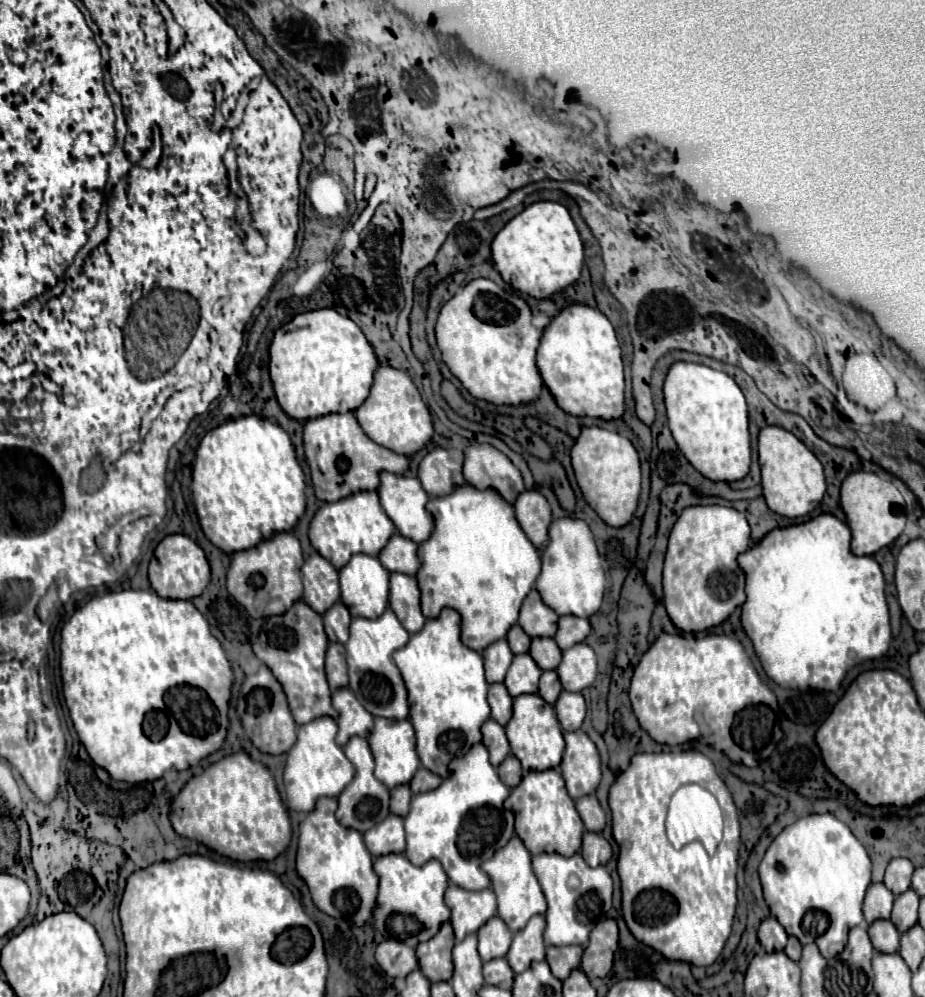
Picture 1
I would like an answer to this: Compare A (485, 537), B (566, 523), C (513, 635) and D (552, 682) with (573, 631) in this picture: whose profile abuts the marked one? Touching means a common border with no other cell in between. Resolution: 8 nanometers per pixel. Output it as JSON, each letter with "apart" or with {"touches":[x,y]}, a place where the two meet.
{"A":"apart","B":{"touches":[574,615]},"C":"apart","D":"apart"}

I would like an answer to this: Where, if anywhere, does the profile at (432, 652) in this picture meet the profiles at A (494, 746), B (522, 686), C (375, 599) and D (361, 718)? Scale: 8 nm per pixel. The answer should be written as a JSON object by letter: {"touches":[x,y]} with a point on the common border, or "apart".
{"A":{"touches":[480,729]},"B":"apart","C":"apart","D":"apart"}

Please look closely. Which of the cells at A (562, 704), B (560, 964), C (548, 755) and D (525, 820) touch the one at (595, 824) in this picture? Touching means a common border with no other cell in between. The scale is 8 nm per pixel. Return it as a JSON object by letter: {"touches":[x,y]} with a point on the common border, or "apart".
{"A":"apart","B":"apart","C":"apart","D":{"touches":[579,815]}}

